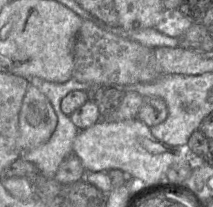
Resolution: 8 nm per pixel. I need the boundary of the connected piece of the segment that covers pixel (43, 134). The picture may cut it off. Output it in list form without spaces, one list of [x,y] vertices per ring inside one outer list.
[[[29,85],[19,114],[18,146],[21,152],[49,141],[57,126],[57,115],[49,99]]]

